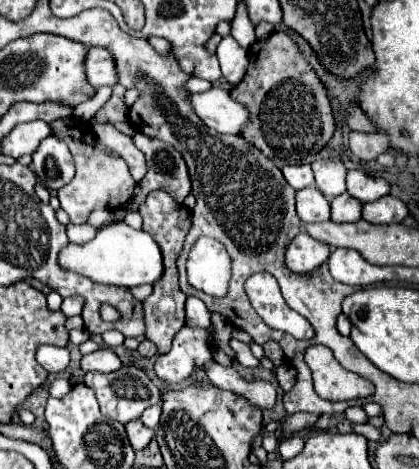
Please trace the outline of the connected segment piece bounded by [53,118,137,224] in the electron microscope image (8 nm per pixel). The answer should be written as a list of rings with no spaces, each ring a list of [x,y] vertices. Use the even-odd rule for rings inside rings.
[[[61,118],[53,122],[53,134],[69,146],[75,158],[75,166],[77,166],[75,178],[57,192],[61,208],[69,214],[73,224],[83,224],[87,216],[97,208],[113,210],[113,208],[123,206],[131,198],[137,182],[129,174],[125,160],[119,156],[107,156],[101,148],[97,148],[97,140],[87,122],[81,122],[77,118]]]

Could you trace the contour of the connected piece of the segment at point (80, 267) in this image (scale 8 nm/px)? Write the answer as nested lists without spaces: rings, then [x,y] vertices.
[[[125,222],[103,226],[99,234],[83,246],[77,246],[77,244],[65,246],[59,254],[59,264],[95,282],[115,284],[125,288],[139,286],[139,284],[155,284],[163,276],[163,256],[161,256],[159,244],[145,230],[135,230]]]

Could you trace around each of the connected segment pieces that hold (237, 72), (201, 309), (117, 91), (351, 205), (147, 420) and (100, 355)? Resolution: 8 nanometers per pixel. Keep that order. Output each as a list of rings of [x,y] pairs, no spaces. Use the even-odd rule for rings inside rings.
[[[221,40],[221,44],[217,46],[217,58],[221,64],[223,78],[231,86],[237,86],[245,76],[247,50],[241,48],[235,40]]]
[[[187,296],[185,316],[187,316],[187,326],[191,326],[191,328],[209,330],[209,326],[211,326],[211,314],[205,308],[205,302],[197,296]]]
[[[115,84],[111,98],[105,102],[105,106],[99,108],[99,112],[95,112],[95,116],[91,118],[91,124],[97,124],[97,122],[101,122],[101,124],[127,122],[129,108],[123,102],[123,94],[125,94],[125,88],[121,84]]]
[[[347,192],[331,200],[331,220],[333,222],[359,222],[361,220],[361,202]]]
[[[153,404],[149,406],[143,414],[141,414],[141,422],[147,426],[147,428],[155,428],[157,422],[159,422],[159,416],[161,416],[161,404]]]
[[[101,348],[101,350],[81,358],[81,370],[83,372],[91,372],[91,370],[95,370],[95,372],[115,372],[119,368],[121,368],[121,360],[109,348]]]

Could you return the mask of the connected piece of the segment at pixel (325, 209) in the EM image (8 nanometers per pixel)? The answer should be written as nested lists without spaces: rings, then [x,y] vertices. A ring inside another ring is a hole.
[[[303,188],[297,192],[297,214],[301,222],[325,222],[329,220],[329,200],[315,188]]]

